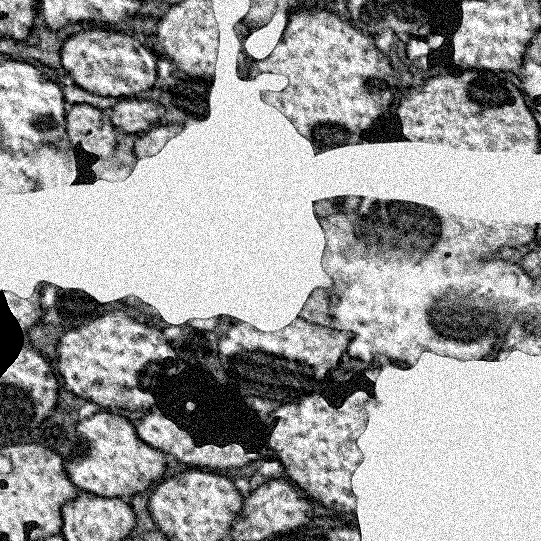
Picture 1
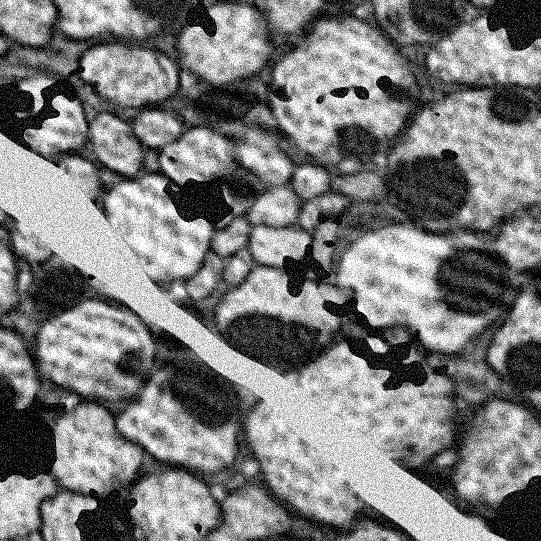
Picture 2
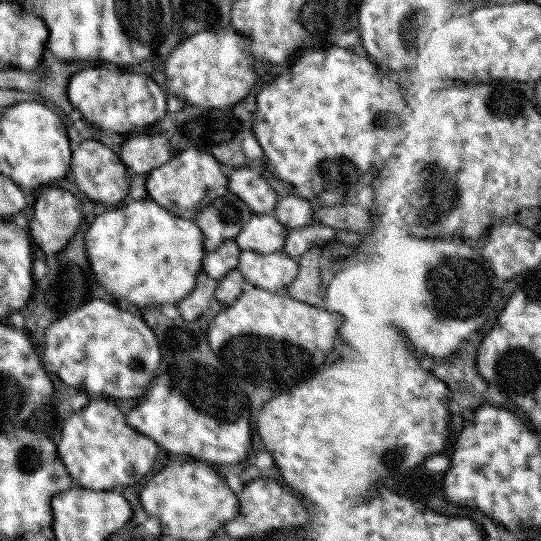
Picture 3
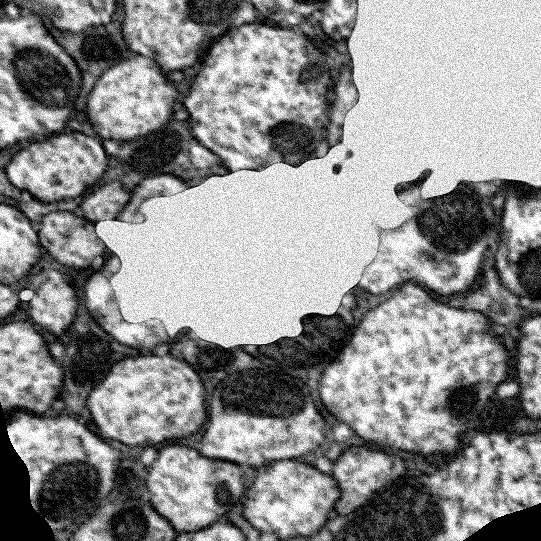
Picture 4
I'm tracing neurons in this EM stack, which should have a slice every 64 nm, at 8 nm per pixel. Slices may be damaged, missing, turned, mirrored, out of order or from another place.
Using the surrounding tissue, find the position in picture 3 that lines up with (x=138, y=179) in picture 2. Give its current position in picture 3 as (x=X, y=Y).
(x=122, y=208)

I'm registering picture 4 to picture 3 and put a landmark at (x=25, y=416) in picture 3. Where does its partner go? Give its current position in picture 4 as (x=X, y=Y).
(x=105, y=492)

